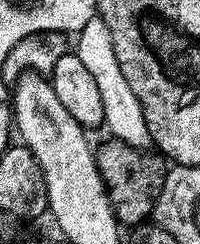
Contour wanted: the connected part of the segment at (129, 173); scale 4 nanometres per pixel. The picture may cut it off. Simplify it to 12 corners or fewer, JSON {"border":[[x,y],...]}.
{"border":[[108,138],[96,165],[117,221],[145,223],[165,157]]}

